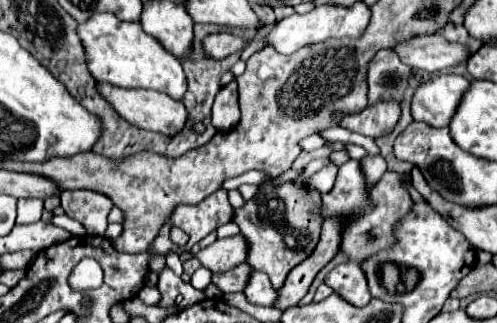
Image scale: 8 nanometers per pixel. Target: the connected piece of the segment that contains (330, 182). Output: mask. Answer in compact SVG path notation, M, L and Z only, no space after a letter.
M329 163L329 165L323 167L319 173L315 173L311 179L307 179L307 183L309 183L313 189L317 189L319 193L327 193L327 191L333 189L333 185L335 185L335 175L337 175L337 167Z

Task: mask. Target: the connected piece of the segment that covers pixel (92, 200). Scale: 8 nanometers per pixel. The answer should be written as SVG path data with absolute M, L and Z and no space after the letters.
M87 189L63 191L61 207L71 219L79 221L89 235L105 235L107 215L113 207L107 195L97 191L87 191Z

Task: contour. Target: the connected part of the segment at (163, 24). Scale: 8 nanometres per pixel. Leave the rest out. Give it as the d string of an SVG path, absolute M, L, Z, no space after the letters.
M173 1L143 3L139 21L143 31L159 39L175 57L189 55L193 41L193 19L183 5L173 5Z

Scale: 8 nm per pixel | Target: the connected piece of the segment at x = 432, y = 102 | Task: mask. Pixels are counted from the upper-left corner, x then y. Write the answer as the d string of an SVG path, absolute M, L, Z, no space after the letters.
M439 75L419 85L413 93L411 115L431 127L447 127L469 81L459 75Z

